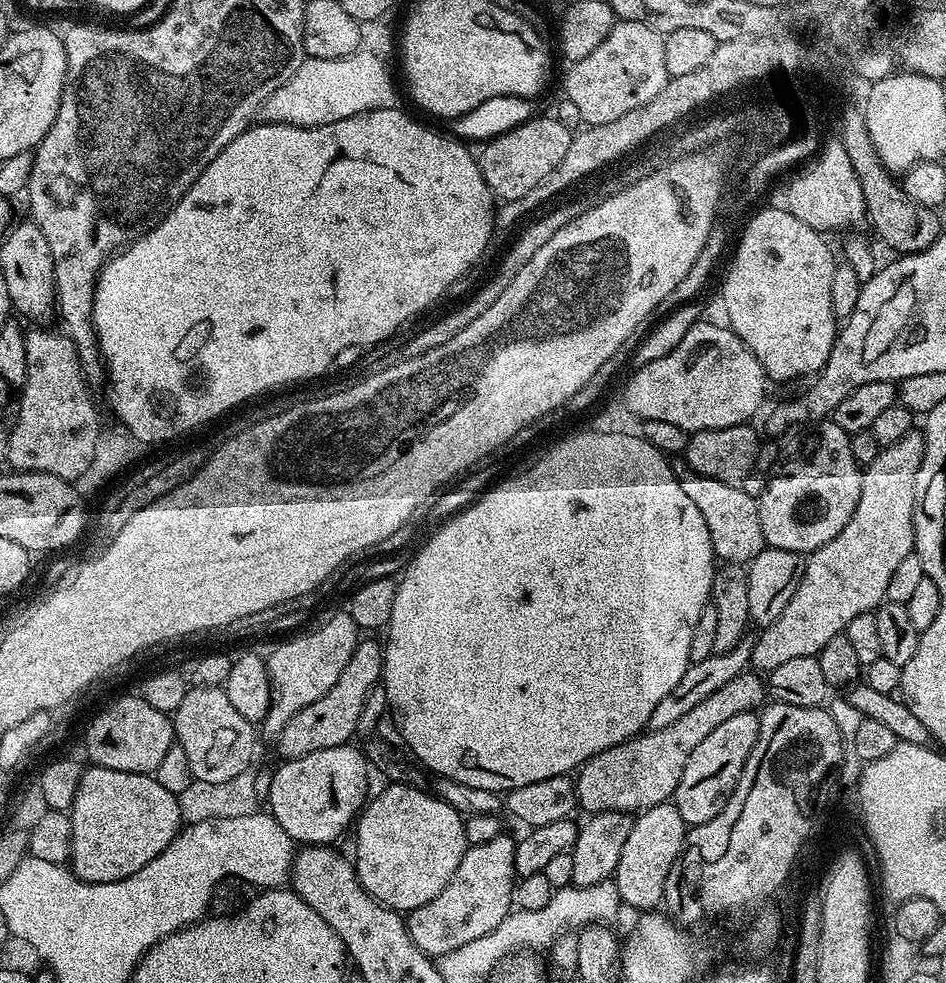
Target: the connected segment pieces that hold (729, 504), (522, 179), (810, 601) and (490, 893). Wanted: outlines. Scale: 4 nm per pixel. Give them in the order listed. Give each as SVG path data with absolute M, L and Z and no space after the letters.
M673 459L671 465L682 490L693 496L694 507L701 512L706 530L710 530L713 557L726 564L751 564L753 558L766 546L757 497L746 494L742 486L718 482L718 478L697 476L683 459Z
M548 114L540 117L537 115L524 124L488 140L481 147L484 149L478 152L478 163L482 170L482 178L493 197L503 202L529 194L530 190L565 157L573 135L573 129L562 126L562 122L558 122L555 115Z
M914 430L906 434L906 438L894 442L894 446L881 448L878 458L867 464L862 472L862 494L858 498L858 506L854 506L854 514L850 514L850 522L846 522L846 526L833 540L817 548L805 559L802 582L798 582L794 598L786 602L786 610L778 614L776 621L761 631L764 633L756 636L756 645L752 651L753 669L767 674L774 670L774 666L782 666L782 662L793 658L819 656L822 646L826 646L830 638L847 633L850 622L854 622L858 614L875 612L885 603L886 586L890 586L890 577L893 576L895 568L902 563L902 558L906 558L906 554L913 552L916 547L916 483L923 457L924 434L923 431Z
M502 834L498 838L491 839L490 842L471 845L464 851L462 862L458 862L458 870L454 870L454 878L444 887L442 894L426 902L426 906L418 906L413 912L407 913L408 932L424 955L437 958L457 950L474 938L490 934L508 913L513 911L514 885L518 879L514 866L515 857L516 840L508 837L508 834Z

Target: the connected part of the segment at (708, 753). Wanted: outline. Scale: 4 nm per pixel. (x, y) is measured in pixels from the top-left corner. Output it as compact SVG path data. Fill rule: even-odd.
M756 712L734 714L717 726L707 738L702 738L682 770L682 782L678 782L674 803L678 814L682 814L685 825L691 826L710 822L726 806L730 794L738 786L738 778L750 758L750 752L758 742L760 717Z

